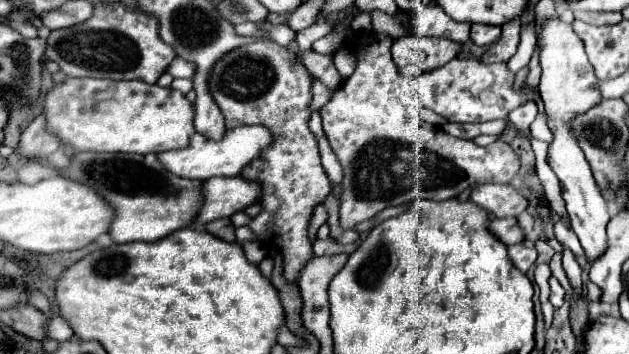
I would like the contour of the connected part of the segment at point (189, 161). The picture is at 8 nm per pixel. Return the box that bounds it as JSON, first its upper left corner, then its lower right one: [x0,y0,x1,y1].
[158,125,272,181]

